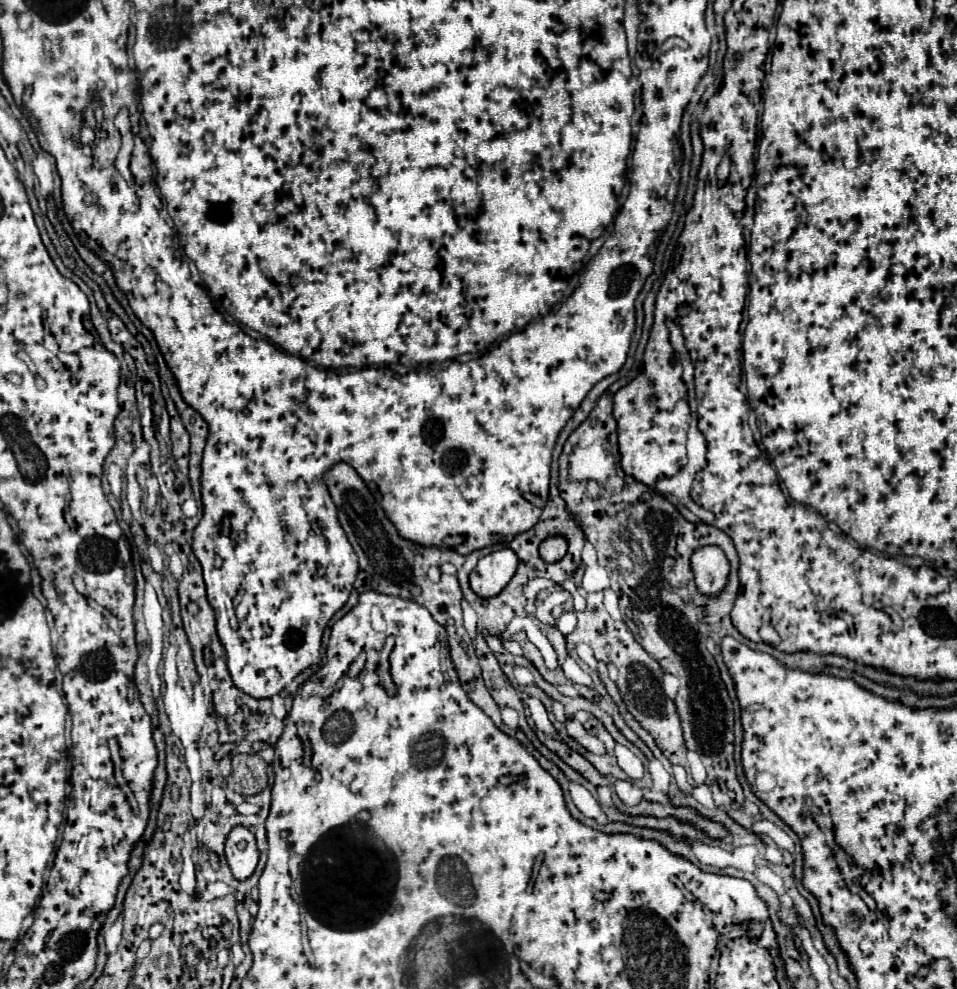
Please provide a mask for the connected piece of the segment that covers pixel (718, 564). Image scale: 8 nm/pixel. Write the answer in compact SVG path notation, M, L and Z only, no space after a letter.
M705 546L691 556L694 580L702 594L716 594L726 584L728 560L717 546Z

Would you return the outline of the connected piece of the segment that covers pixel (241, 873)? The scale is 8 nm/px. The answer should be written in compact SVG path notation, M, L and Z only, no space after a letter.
M234 826L226 838L226 860L236 880L252 876L258 864L258 848L254 834L244 826Z

